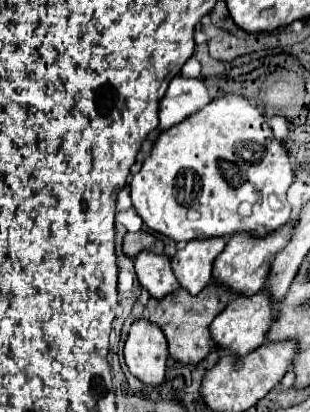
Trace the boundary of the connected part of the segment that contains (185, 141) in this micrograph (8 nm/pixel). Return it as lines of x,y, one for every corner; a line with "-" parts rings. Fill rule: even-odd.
225,94
211,100
183,122
161,132
153,144
151,154
145,158
141,170
131,180
131,200
149,230
165,234
175,242
195,240
193,236
227,238
235,232
251,232
261,236
289,222
291,206
287,202
287,190
291,186
291,178
293,172
287,150
275,138
263,112
249,104
243,96
-
243,202
249,202
251,206
249,216
241,214

